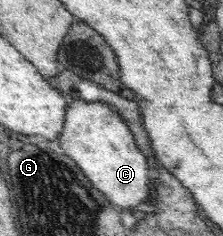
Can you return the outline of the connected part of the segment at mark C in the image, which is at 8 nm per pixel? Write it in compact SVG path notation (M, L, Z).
M74 100L67 106L65 122L58 138L66 157L75 161L92 186L104 193L116 209L134 213L135 208L145 202L152 181L148 177L146 155L138 148L136 138L121 113L117 113L111 105L102 101Z

